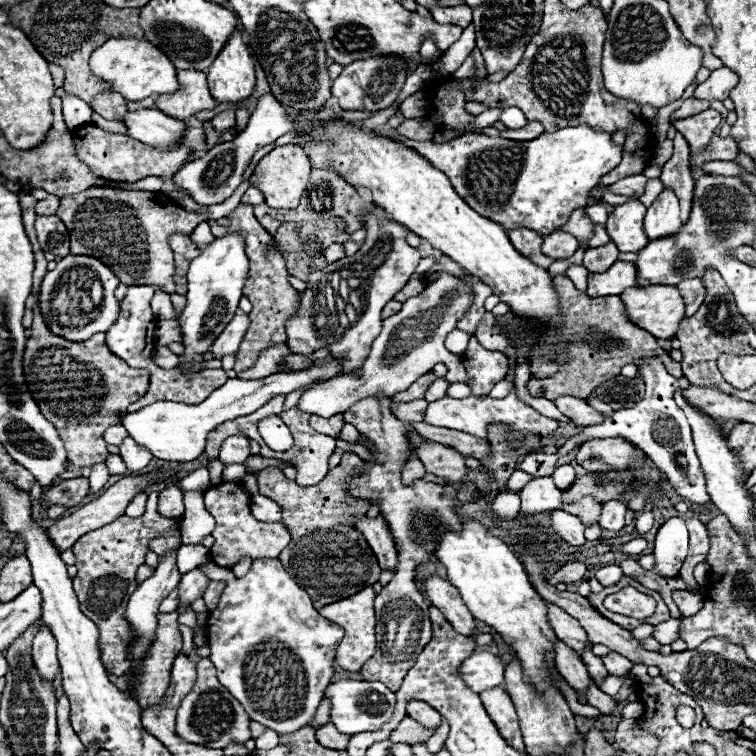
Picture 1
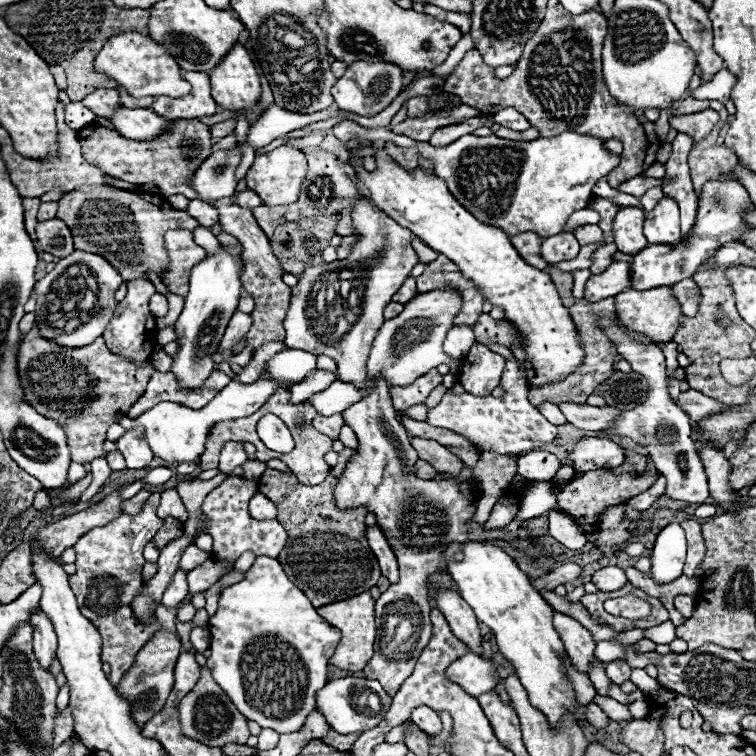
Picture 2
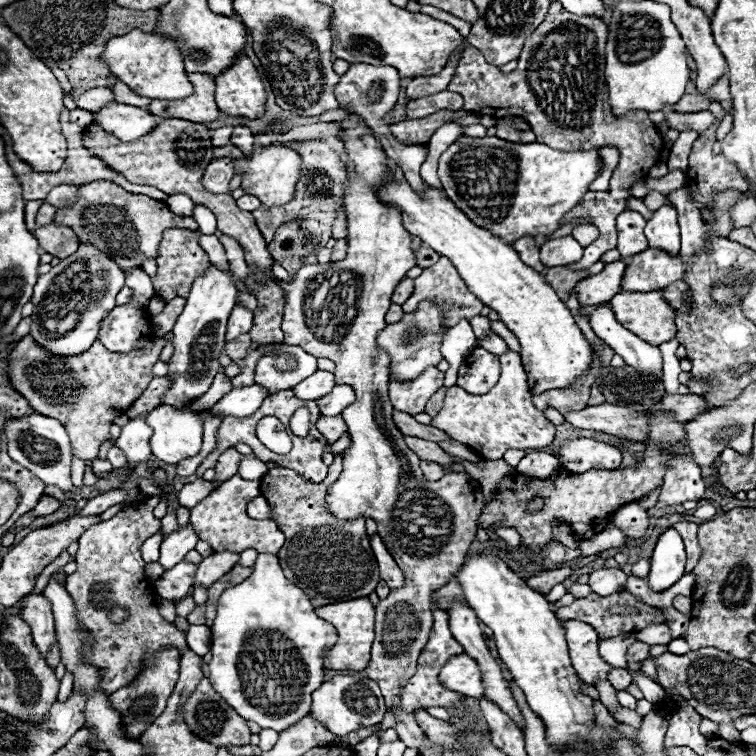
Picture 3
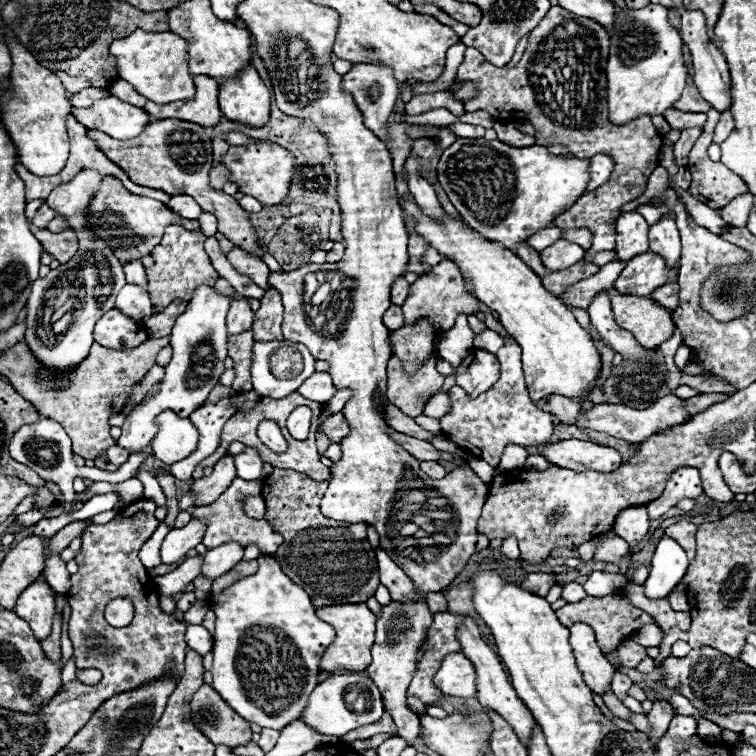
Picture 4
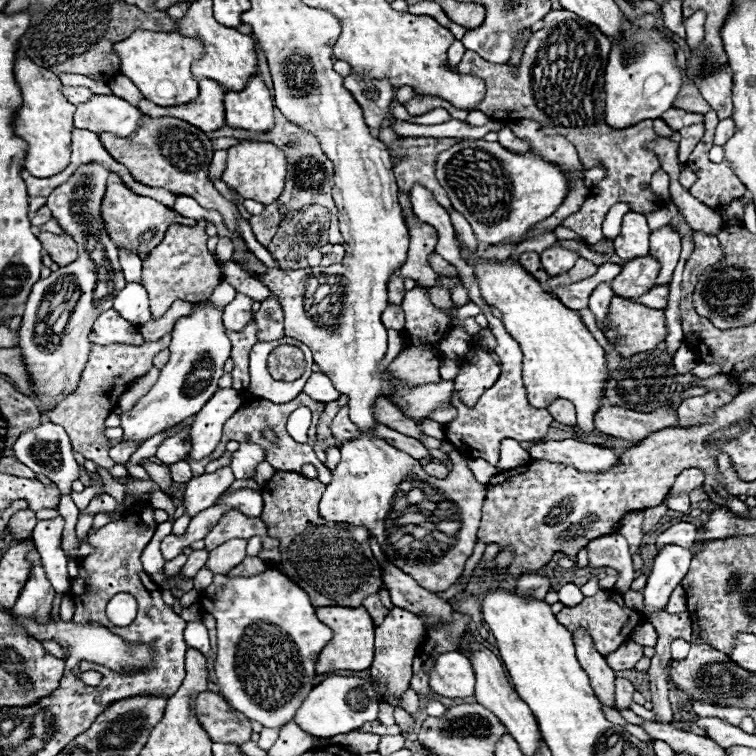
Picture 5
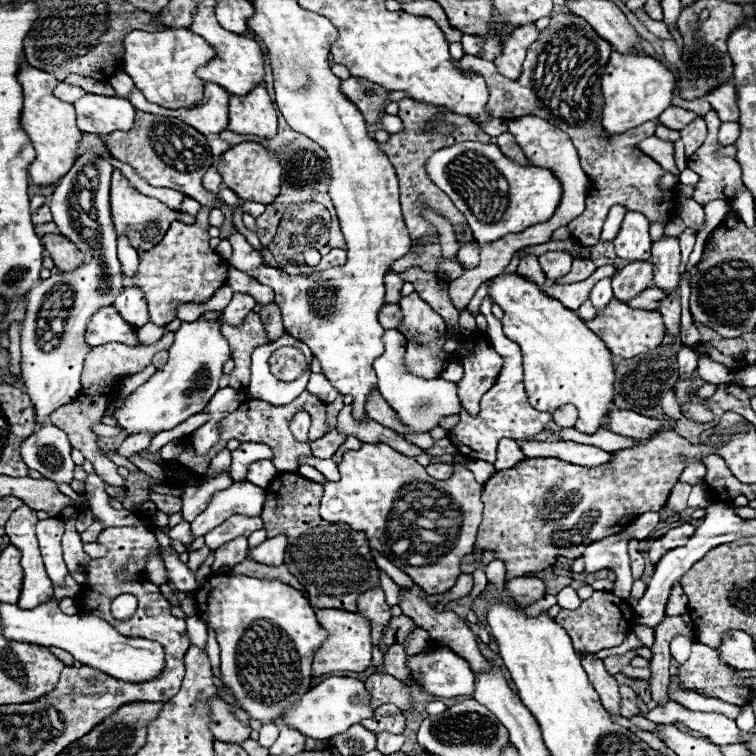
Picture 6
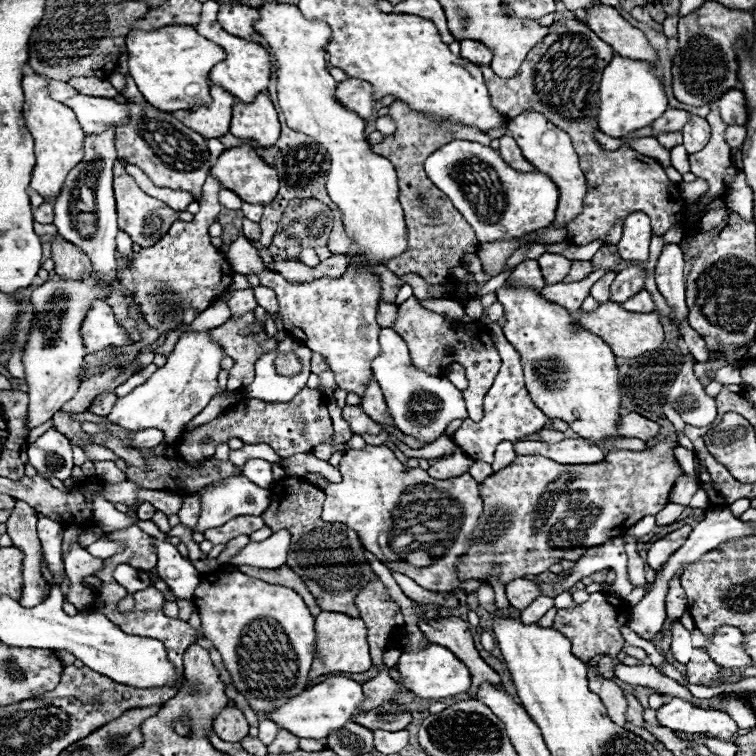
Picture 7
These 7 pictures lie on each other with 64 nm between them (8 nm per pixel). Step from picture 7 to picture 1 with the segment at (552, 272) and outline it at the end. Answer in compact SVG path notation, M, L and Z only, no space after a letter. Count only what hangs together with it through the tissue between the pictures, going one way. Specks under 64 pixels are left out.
M556 230L554 234L548 234L544 238L542 250L550 258L570 258L578 250L578 242L576 242L576 238L572 234Z

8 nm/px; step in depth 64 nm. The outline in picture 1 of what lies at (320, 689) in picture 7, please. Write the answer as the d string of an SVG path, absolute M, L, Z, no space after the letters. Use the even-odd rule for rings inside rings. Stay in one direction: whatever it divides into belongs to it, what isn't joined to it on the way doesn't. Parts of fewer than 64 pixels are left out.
M338 680L332 682L326 692L324 692L330 700L332 700L332 712L330 712L330 720L334 722L334 726L342 732L342 734L356 734L356 732L372 732L372 730L380 730L394 714L394 704L396 704L396 696L392 690L388 690L382 682L366 682L366 680ZM372 696L380 696L376 702L372 702ZM364 698L364 704L362 704Z

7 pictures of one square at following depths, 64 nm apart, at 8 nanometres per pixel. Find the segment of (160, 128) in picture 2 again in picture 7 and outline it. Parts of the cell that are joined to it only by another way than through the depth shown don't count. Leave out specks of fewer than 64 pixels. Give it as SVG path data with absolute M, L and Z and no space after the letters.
M78 94L70 100L66 100L64 104L68 104L76 116L78 122L82 126L82 130L86 134L100 134L104 130L108 130L110 126L122 126L128 122L128 104L120 104L114 98L100 98L100 96L84 96Z

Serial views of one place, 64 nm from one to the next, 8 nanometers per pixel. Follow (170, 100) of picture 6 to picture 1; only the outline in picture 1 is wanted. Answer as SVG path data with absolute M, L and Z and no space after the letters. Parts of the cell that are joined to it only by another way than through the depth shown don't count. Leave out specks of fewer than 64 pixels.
M108 38L100 48L96 48L90 56L90 70L104 82L116 90L116 94L122 94L124 100L144 100L148 96L156 94L172 94L178 90L176 80L176 68L168 60L168 56L162 50L156 50L148 40L136 40L136 38Z

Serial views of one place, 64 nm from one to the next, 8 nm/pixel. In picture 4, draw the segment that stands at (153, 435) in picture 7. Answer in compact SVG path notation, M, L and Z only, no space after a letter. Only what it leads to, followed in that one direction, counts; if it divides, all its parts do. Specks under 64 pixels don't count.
M112 446L106 450L106 456L108 456L108 462L112 462L114 466L122 466L128 460L128 450L120 446Z

